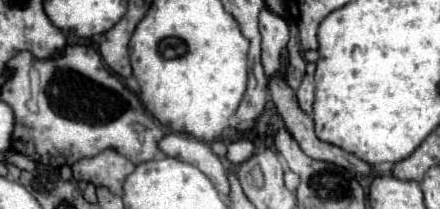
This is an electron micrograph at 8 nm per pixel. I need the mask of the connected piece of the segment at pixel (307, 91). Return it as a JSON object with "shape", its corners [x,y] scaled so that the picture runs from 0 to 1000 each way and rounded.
{"shape":[[[698,301],[698,359],[689,368],[689,397],[675,426],[675,493],[680,512],[707,550],[707,502],[711,502],[711,349],[716,349],[716,301]]]}

